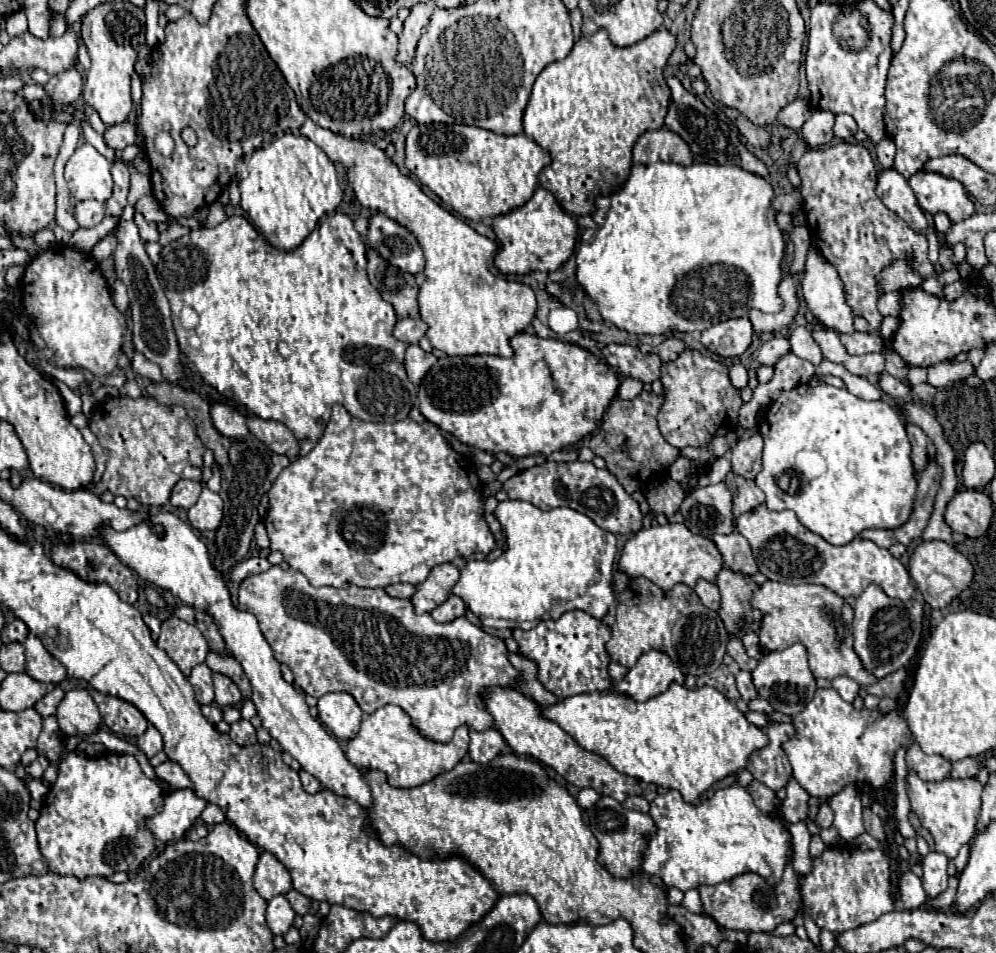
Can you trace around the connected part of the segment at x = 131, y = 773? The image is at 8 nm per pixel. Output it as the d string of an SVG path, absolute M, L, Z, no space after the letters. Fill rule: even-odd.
M55 716L43 720L37 752L45 758L57 758L57 780L49 788L51 798L47 798L35 820L39 848L51 872L79 880L85 876L107 878L115 872L133 872L155 854L157 838L147 828L147 820L161 812L163 800L169 796L165 780L147 778L139 762L125 754L107 752L97 758L85 758L71 750L63 756L65 736Z

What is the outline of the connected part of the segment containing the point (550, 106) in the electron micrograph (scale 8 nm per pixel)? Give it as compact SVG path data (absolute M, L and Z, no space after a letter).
M665 28L627 48L613 46L607 32L599 30L593 36L581 36L565 60L549 64L537 76L531 100L525 108L523 128L525 136L547 150L553 160L551 166L539 174L539 186L553 192L557 202L571 216L593 214L599 196L611 196L621 190L631 172L631 148L637 138L647 130L663 128L669 106L669 86L665 84L663 68L673 48L675 38Z

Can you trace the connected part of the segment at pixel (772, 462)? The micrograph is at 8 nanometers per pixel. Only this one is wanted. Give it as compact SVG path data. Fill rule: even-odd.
M797 386L783 392L769 408L765 420L759 424L759 432L765 440L763 468L755 482L767 496L769 510L793 510L799 522L811 532L825 538L829 544L849 544L865 528L893 530L903 526L915 504L917 474L911 462L911 444L906 426L899 414L885 402L867 402L853 396L849 390L835 386ZM781 474L789 474L791 490L781 490L777 480Z

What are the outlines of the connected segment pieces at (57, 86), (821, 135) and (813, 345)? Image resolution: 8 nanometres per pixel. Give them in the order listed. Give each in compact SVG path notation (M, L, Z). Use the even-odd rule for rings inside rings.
M73 68L53 76L45 84L45 92L55 104L77 104L81 100L81 88L83 88L83 78Z
M815 110L813 116L803 124L801 136L807 146L823 146L829 144L833 138L833 124L835 124L835 114L829 110Z
M797 326L797 328L793 328L789 340L791 340L791 350L793 350L795 356L805 358L805 360L809 360L809 362L815 364L815 366L823 360L819 344L813 340L811 332L809 332L805 326Z

